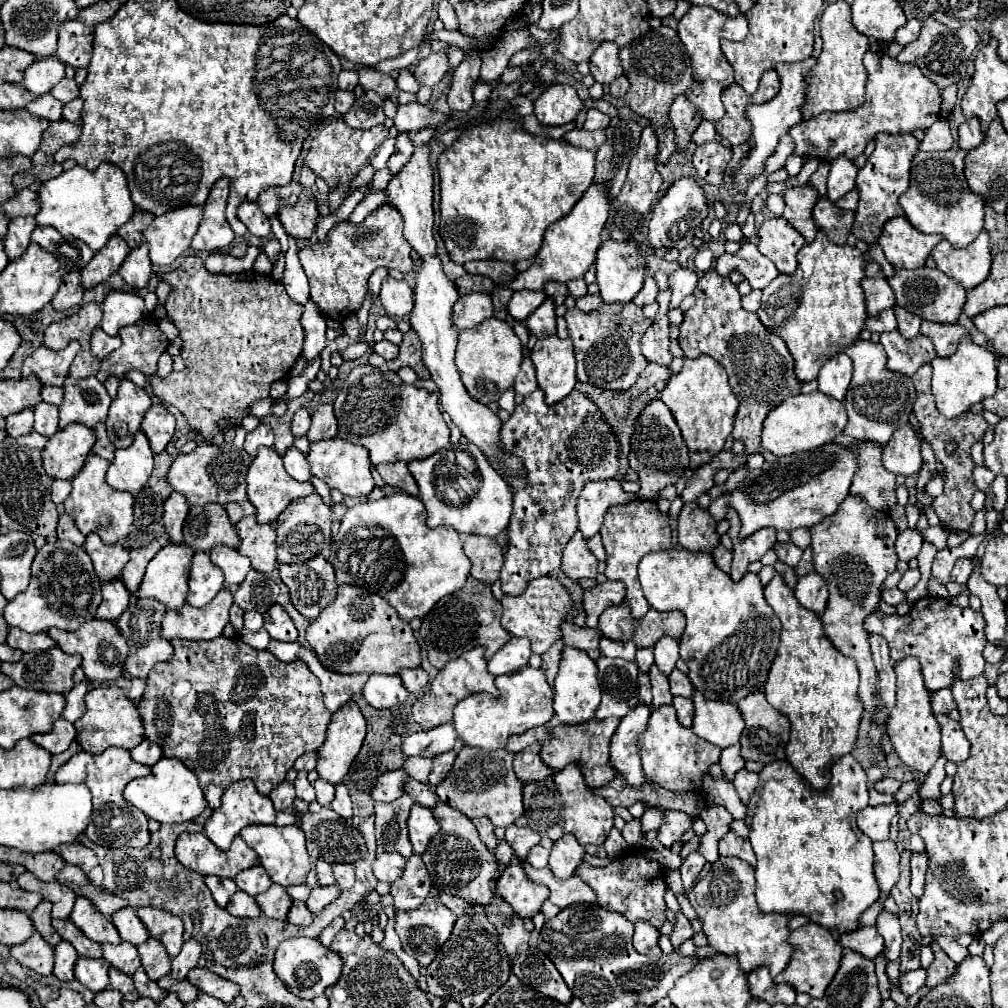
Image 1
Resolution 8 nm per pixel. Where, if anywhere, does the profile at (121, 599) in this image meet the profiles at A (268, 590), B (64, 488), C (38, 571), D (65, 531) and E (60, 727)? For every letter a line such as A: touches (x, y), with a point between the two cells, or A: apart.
A: apart
B: apart
C: touches (101, 599)
D: apart
E: apart

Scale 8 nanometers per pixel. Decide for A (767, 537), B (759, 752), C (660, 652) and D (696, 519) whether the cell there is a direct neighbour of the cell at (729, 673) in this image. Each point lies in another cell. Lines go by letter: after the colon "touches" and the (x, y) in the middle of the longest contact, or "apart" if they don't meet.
A: touches (736, 580)
B: touches (748, 694)
C: touches (679, 649)
D: touches (694, 551)

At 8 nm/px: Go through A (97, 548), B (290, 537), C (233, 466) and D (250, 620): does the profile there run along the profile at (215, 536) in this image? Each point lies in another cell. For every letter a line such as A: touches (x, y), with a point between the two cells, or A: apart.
A: apart
B: apart
C: touches (208, 504)
D: apart

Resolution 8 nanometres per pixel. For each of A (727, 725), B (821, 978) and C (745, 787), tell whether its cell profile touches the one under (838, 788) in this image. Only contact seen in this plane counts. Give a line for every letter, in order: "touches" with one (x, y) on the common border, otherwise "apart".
A: apart
B: touches (822, 926)
C: touches (755, 789)

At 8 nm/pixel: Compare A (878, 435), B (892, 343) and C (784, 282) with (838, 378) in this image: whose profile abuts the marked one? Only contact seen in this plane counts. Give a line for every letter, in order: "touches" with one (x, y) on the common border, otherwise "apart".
A: touches (852, 372)
B: apart
C: touches (825, 362)

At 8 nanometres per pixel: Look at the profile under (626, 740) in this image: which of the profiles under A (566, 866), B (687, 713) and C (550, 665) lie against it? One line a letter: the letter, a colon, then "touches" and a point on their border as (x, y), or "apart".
A: apart
B: apart
C: apart

